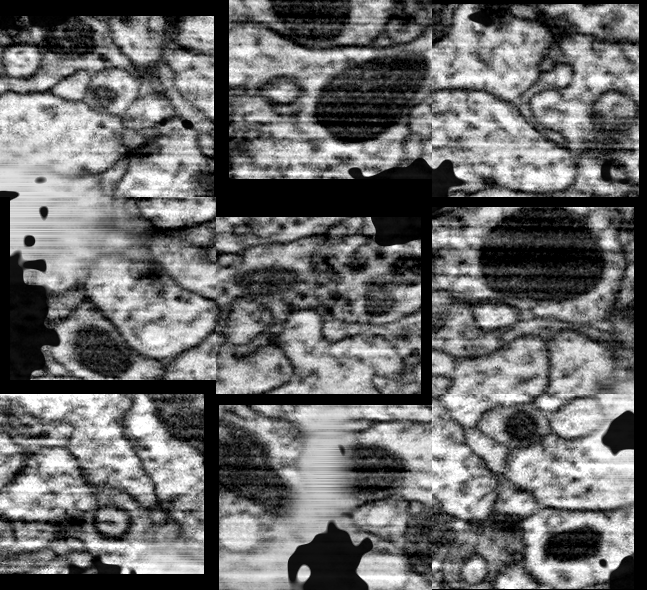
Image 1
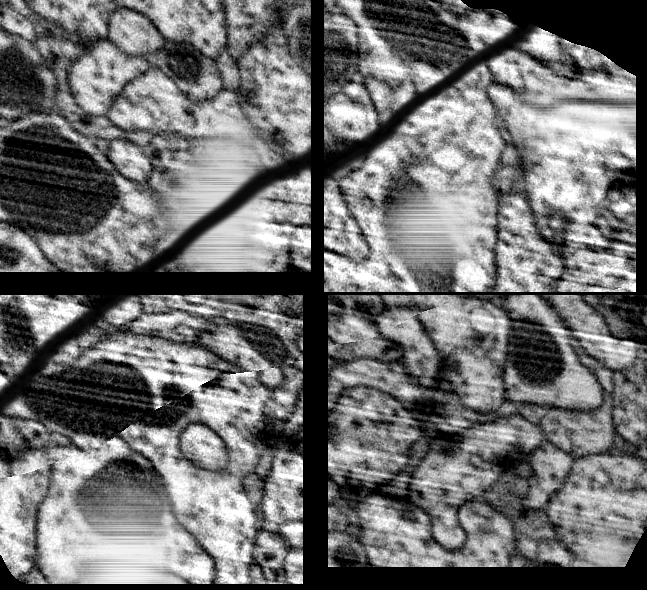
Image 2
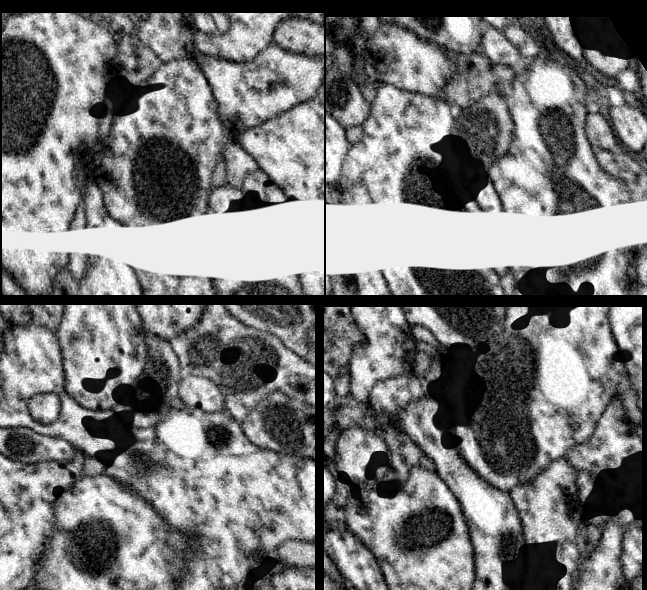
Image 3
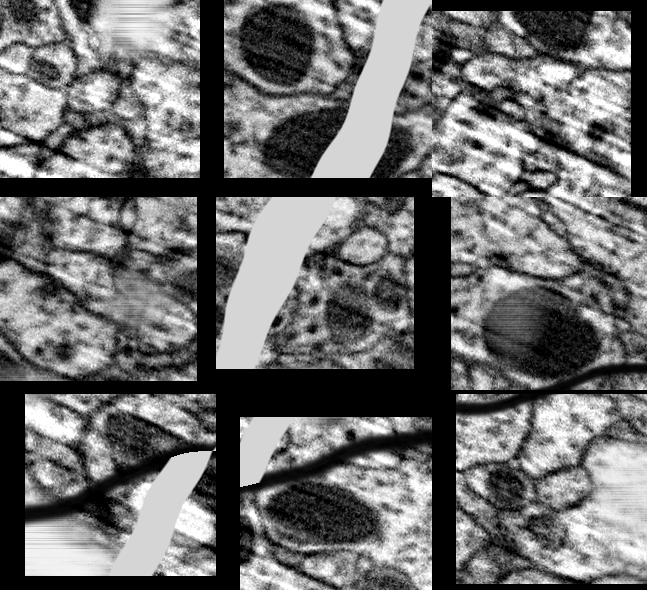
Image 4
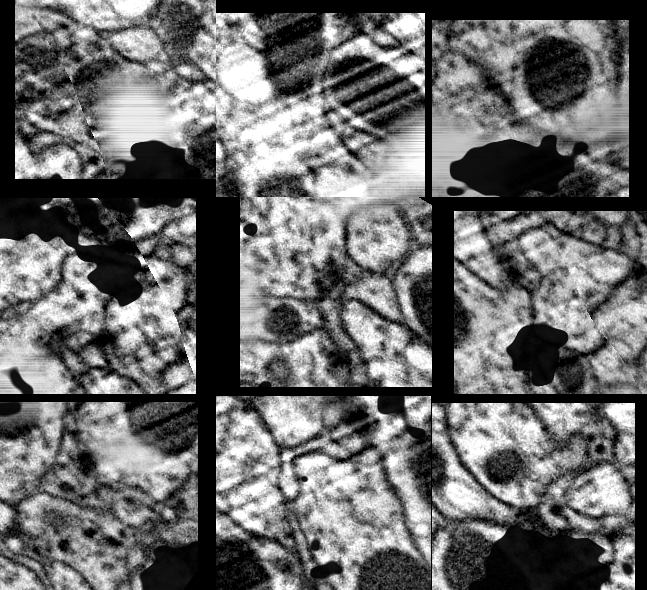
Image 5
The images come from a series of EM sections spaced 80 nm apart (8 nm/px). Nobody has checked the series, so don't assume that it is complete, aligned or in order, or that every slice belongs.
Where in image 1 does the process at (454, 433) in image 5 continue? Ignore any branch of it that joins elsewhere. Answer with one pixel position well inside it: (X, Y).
(158, 319)

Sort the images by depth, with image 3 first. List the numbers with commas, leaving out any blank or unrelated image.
3, 5, 4, 1, 2

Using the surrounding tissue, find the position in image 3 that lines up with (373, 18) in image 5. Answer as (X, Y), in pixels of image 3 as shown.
(421, 352)

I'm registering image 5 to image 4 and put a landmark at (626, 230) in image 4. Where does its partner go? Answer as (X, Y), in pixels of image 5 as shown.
(352, 527)

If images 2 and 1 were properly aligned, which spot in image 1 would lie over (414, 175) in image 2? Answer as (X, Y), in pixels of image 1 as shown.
(254, 494)

